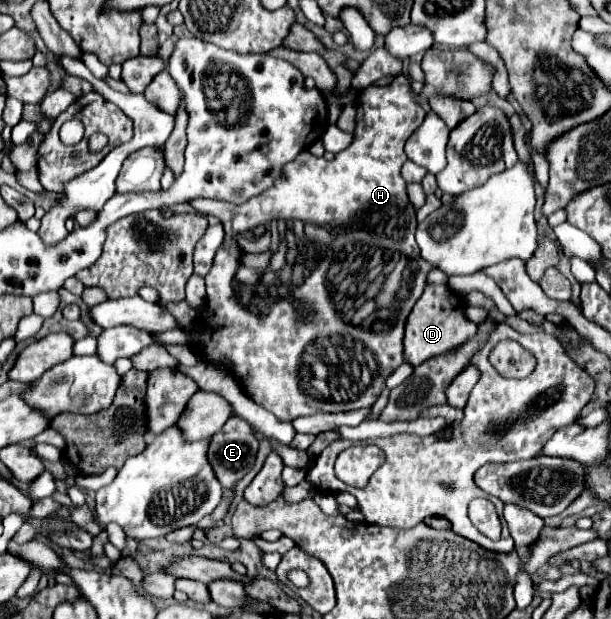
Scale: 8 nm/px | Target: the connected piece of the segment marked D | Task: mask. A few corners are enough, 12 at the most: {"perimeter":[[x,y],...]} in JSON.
{"perimeter":[[427,283],[405,321],[405,363],[417,367],[475,337],[463,299]]}

